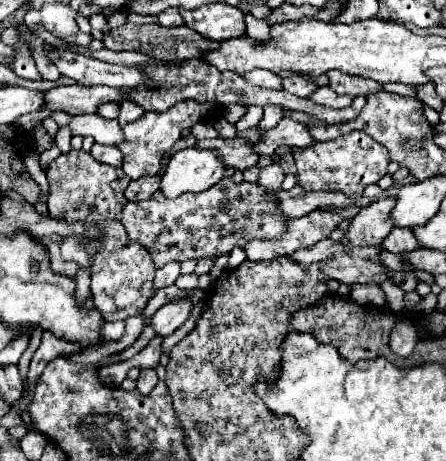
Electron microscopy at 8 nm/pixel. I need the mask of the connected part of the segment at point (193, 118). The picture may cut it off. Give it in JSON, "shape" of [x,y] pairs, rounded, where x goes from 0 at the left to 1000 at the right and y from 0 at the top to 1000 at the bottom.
{"shape":[[[417,215],[417,219],[395,223],[377,241],[327,241],[314,258],[305,258],[300,267],[287,267],[283,275],[274,275],[278,306],[260,319],[278,336],[278,358],[274,358],[278,375],[291,388],[314,388],[323,380],[350,380],[354,367],[359,367],[359,341],[408,297],[408,280],[426,280],[435,267],[444,267],[462,249],[466,249],[462,232],[444,236],[439,219]]]}

